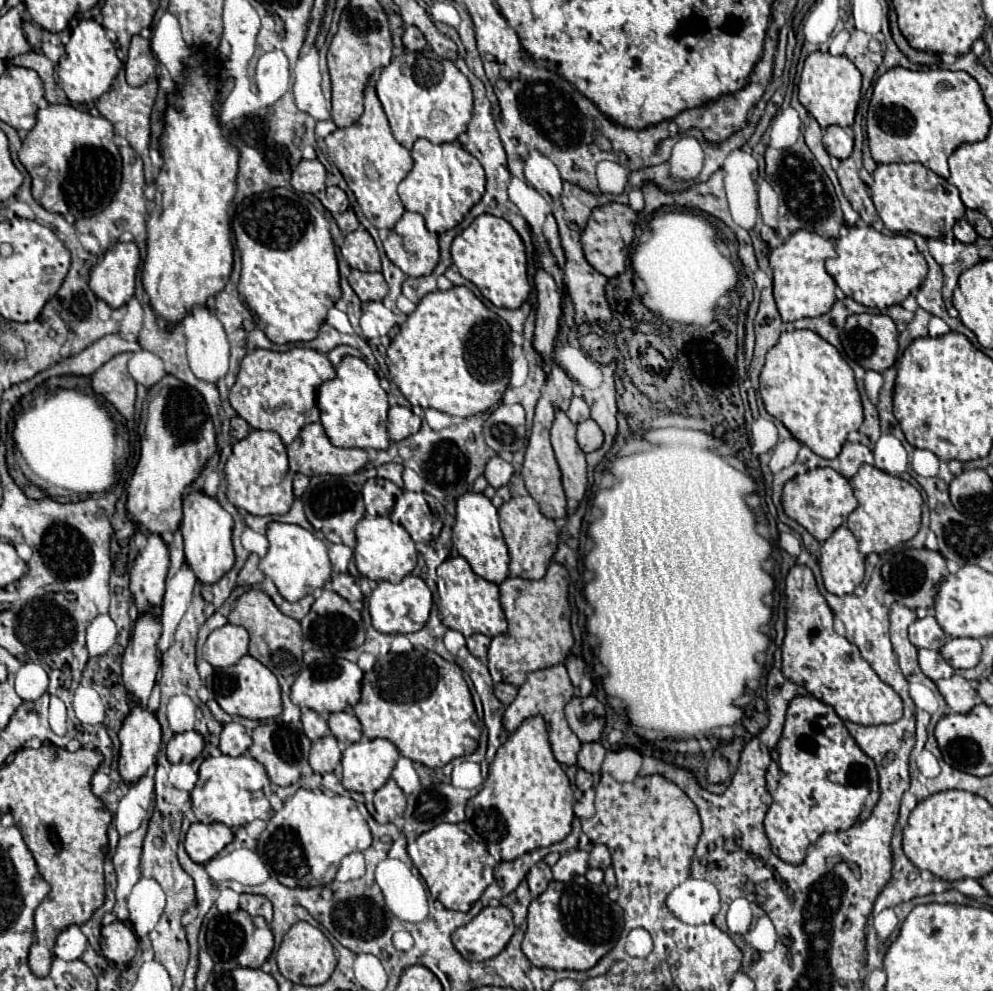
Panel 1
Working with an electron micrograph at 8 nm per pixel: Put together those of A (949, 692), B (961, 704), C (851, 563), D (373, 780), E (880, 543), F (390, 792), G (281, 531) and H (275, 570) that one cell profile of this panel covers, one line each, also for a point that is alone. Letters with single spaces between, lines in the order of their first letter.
A B
C
D
E
F
G H

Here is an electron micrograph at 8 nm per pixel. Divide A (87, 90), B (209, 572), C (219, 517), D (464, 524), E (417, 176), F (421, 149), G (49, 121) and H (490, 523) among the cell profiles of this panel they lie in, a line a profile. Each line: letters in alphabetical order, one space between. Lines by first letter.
A
B C
D H
E F
G

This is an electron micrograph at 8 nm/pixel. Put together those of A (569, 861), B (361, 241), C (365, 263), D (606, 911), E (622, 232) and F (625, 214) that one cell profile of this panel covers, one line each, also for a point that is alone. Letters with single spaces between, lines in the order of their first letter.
A
B C
D
E F

